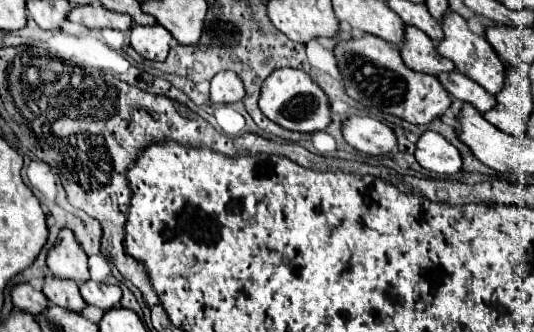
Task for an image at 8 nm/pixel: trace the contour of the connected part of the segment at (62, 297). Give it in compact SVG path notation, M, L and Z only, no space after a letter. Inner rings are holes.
M47 275L45 283L43 283L43 293L51 303L55 303L67 311L73 311L73 313L81 313L87 307L75 281L63 281L63 279Z

